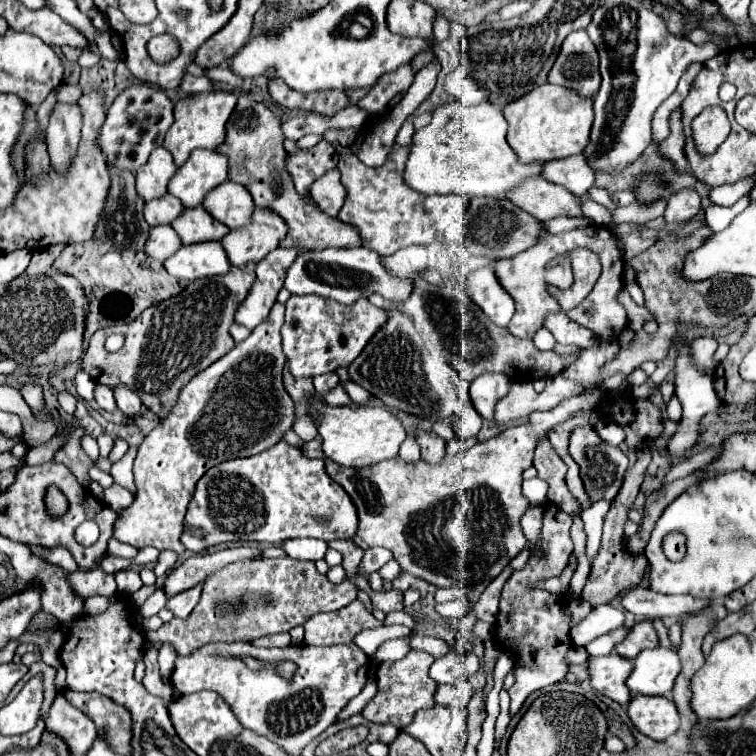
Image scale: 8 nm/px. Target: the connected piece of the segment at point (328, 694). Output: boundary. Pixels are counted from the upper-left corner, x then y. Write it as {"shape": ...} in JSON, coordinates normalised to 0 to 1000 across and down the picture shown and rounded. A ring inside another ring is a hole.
{"shape":[[[324,848],[313,851],[274,851],[253,866],[234,866],[226,893],[229,909],[247,919],[247,911],[282,911],[308,938],[324,964],[332,964],[361,983],[372,985],[380,996],[396,999],[398,991],[425,972],[446,954],[448,940],[483,909],[488,888],[488,869],[470,853],[456,851],[446,856],[411,856],[382,853],[374,858],[337,856]],[[316,866],[332,866],[351,877],[385,872],[393,877],[388,901],[364,890],[361,882],[332,888],[321,880]]]}

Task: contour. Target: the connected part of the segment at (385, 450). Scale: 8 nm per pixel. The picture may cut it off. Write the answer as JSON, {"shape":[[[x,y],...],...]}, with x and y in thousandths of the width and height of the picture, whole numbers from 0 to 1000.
{"shape":[[[422,538],[427,546],[425,560],[419,560],[422,575],[427,581],[427,597],[435,607],[454,618],[485,618],[507,607],[525,604],[530,586],[538,573],[530,557],[507,538]]]}

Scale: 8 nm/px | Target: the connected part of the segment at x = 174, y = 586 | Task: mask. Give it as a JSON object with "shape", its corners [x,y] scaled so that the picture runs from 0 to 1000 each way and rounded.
{"shape":[[[303,724],[295,729],[284,729],[282,734],[255,734],[221,761],[216,779],[224,790],[229,790],[239,782],[258,776],[261,771],[269,771],[279,758],[303,745],[340,737],[345,737],[345,726],[337,724]]]}

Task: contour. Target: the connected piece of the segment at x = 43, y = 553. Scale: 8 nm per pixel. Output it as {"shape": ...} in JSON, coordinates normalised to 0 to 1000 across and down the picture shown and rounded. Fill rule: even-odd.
{"shape":[[[38,722],[41,729],[60,739],[65,745],[70,745],[83,750],[90,757],[104,754],[104,750],[97,739],[94,731],[83,724],[73,724],[67,726],[58,726],[50,722]]]}

